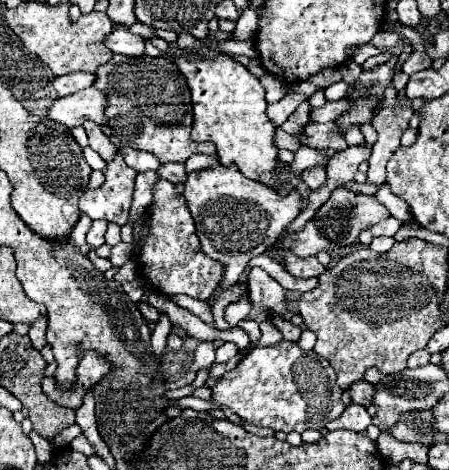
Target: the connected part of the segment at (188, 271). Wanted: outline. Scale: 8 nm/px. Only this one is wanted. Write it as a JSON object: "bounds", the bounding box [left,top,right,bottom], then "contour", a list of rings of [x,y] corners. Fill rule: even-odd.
{"bounds":[137,180,223,300],"contour":[[[167,180],[155,184],[155,196],[151,204],[151,234],[145,240],[141,254],[137,256],[139,274],[157,292],[163,294],[187,294],[197,300],[211,296],[215,284],[223,278],[223,264],[203,254],[199,238],[195,236],[195,224],[183,196],[175,194],[175,186]]]}

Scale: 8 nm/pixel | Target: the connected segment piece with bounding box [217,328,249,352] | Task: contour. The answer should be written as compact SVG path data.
M231 328L231 330L219 330L219 336L217 336L219 340L223 340L223 342L233 342L233 344L237 344L239 346L239 350L243 352L245 348L247 348L247 344L249 344L249 334L245 332L245 330L241 330L241 328Z

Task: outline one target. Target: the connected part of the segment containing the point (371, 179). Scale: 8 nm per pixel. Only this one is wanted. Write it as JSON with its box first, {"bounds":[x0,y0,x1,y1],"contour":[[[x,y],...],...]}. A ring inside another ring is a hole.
{"bounds":[367,92,413,186],"contour":[[[399,92],[399,96],[403,96],[403,108],[383,108],[383,112],[379,112],[371,122],[379,132],[367,170],[367,184],[373,186],[381,186],[385,182],[385,164],[391,158],[391,152],[399,146],[399,138],[409,128],[409,120],[413,116],[411,108],[407,108],[405,92]]]}

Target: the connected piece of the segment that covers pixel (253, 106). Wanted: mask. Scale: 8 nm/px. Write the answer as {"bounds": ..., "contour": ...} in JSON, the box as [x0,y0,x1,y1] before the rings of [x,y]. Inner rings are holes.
{"bounds":[169,34,277,186],"contour":[[[181,34],[175,42],[169,42],[169,58],[183,74],[191,92],[191,138],[195,142],[213,142],[223,166],[235,164],[247,178],[277,186],[277,176],[273,174],[277,158],[273,144],[275,126],[265,116],[267,102],[261,82],[241,62],[211,50],[207,42],[191,34]]]}

